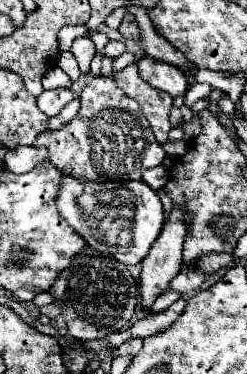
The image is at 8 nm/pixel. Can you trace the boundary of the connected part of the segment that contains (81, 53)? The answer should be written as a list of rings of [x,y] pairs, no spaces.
[[[78,37],[74,39],[72,43],[72,49],[70,49],[80,65],[80,71],[82,73],[88,73],[90,71],[90,61],[94,57],[94,43],[90,41],[90,37]]]

